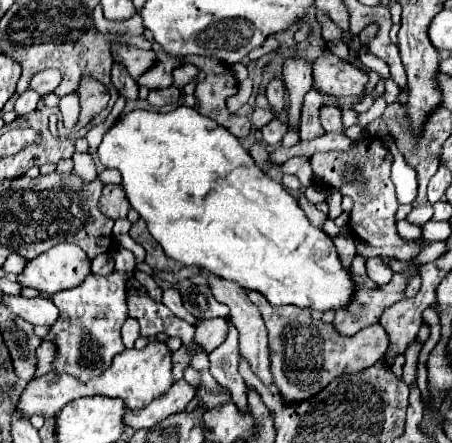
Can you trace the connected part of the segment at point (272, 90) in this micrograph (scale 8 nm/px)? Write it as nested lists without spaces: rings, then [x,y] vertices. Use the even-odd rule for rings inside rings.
[[[274,76],[266,86],[266,98],[274,110],[284,108],[284,82],[280,76]]]

